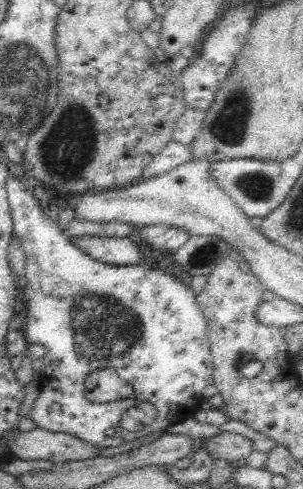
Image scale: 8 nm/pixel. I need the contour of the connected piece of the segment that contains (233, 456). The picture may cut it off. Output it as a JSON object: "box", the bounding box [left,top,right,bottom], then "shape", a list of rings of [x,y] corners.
{"box":[195,432,253,463],"shape":[[[222,432],[213,437],[198,438],[195,441],[195,450],[201,445],[207,448],[209,455],[215,458],[223,458],[224,460],[236,463],[239,459],[246,458],[253,453],[253,440],[234,432]]]}

